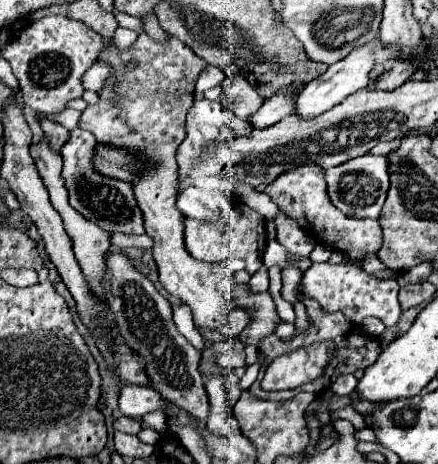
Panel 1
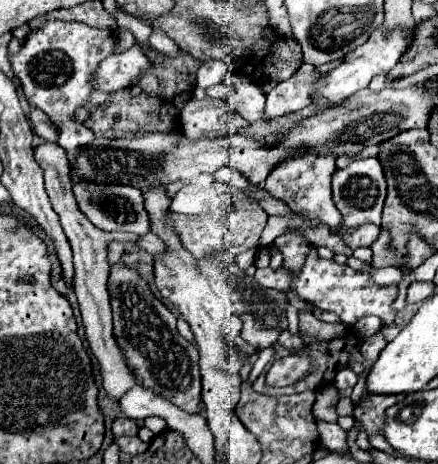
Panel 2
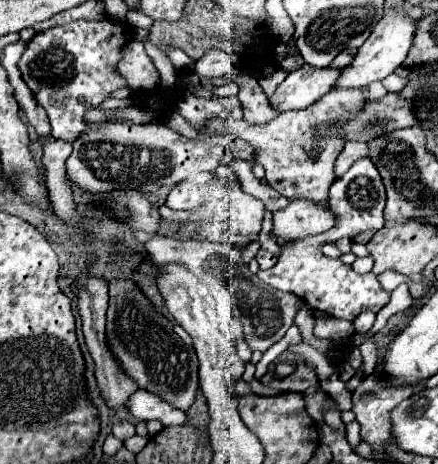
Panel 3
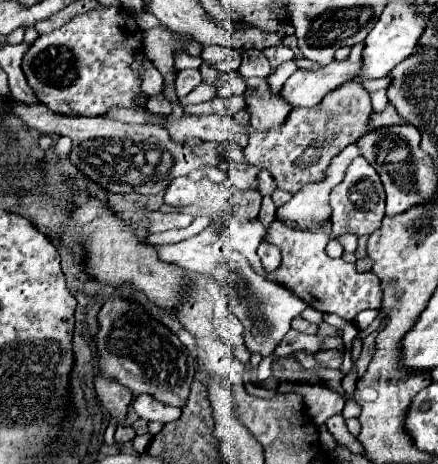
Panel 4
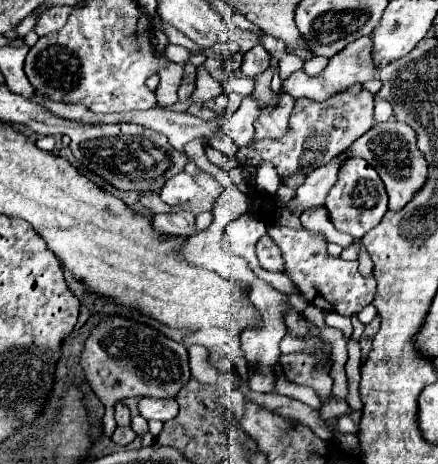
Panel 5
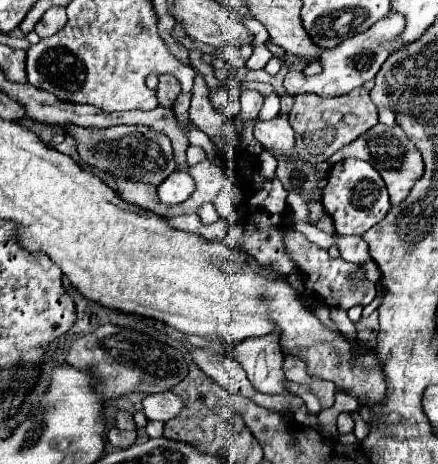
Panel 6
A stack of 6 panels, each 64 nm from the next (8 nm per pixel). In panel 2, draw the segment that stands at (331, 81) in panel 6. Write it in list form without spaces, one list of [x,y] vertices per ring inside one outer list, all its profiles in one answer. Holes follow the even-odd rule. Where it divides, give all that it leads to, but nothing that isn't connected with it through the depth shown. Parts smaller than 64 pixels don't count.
[[[302,64],[292,78],[276,84],[274,90],[268,94],[262,120],[272,122],[274,118],[298,112],[308,106],[312,88],[316,86],[316,80],[320,76],[322,74],[318,74],[312,64]]]

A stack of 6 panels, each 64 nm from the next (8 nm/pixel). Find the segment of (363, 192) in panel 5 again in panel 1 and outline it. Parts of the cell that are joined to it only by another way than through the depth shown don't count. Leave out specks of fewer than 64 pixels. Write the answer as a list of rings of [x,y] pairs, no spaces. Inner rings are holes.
[[[360,156],[354,160],[348,160],[340,166],[326,168],[324,170],[326,186],[328,186],[328,196],[330,202],[342,210],[346,216],[356,216],[356,218],[374,218],[378,220],[382,204],[386,200],[386,192],[390,188],[390,174],[388,174],[388,156]]]

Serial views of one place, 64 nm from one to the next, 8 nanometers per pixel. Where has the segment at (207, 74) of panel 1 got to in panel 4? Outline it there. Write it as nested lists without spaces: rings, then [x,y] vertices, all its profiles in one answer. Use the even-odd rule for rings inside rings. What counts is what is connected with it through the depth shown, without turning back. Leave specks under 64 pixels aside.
[[[206,46],[200,54],[202,62],[208,64],[210,68],[218,70],[218,72],[234,72],[238,70],[240,66],[240,60],[238,60],[238,54],[232,52],[230,48],[224,48],[224,46]]]

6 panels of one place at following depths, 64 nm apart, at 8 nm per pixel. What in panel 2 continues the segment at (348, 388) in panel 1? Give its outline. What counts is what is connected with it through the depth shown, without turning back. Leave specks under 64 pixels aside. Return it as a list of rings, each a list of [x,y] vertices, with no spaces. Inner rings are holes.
[[[346,368],[346,370],[340,370],[338,374],[336,374],[336,378],[334,378],[334,386],[336,386],[336,390],[348,390],[348,388],[352,388],[354,384],[356,384],[356,380],[358,380],[358,376],[350,370],[350,368]]]

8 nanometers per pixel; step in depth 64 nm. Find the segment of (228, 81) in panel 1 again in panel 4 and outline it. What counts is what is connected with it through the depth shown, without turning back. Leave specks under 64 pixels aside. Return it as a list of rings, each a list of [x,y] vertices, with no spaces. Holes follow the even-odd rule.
[[[242,78],[246,82],[246,108],[250,112],[250,126],[256,130],[268,130],[274,126],[280,126],[290,108],[280,100],[280,96],[274,96],[266,84],[266,78]]]

